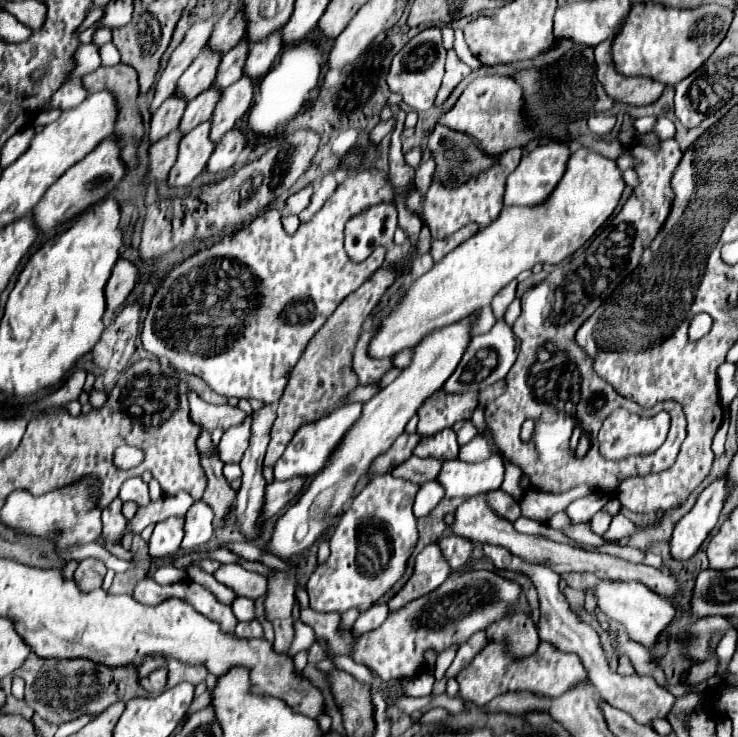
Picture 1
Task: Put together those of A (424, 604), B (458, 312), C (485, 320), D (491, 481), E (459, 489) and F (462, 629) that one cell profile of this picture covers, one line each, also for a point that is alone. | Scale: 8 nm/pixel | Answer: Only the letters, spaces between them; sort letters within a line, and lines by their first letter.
A F
B
C
D E

